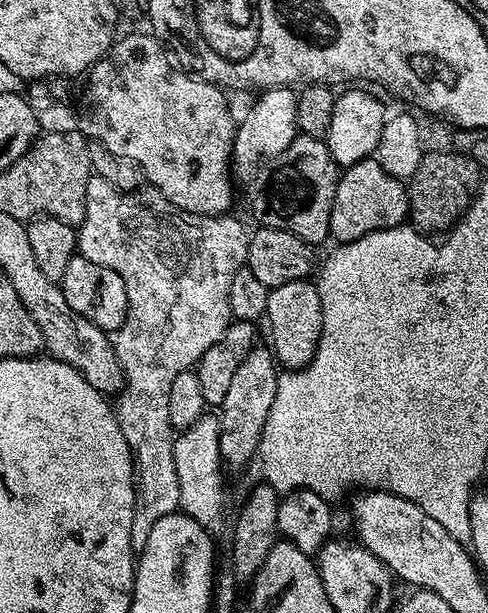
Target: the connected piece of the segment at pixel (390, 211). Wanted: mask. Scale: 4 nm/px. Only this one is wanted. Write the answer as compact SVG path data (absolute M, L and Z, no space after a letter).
M375 157L363 158L358 164L347 167L341 173L336 191L334 192L334 204L332 205L332 215L330 216L329 235L337 243L353 242L362 236L370 236L370 232L379 230L389 230L401 225L408 218L408 187L401 179L390 176L382 164L378 164Z

